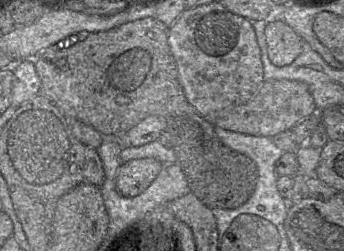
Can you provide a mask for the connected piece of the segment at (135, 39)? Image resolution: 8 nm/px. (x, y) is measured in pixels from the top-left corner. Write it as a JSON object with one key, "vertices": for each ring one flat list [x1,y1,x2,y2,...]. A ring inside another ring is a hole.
{"vertices":[[147,17,48,47,33,58,41,80,41,94,64,116,91,126,103,137,119,137,148,116,163,117,167,123,166,131,174,137,173,150,177,164,185,174,190,192,211,210,238,208,249,199,255,189,256,166,249,158,225,146,215,134,214,126,187,101,168,44,168,34,169,27,155,17]]}

